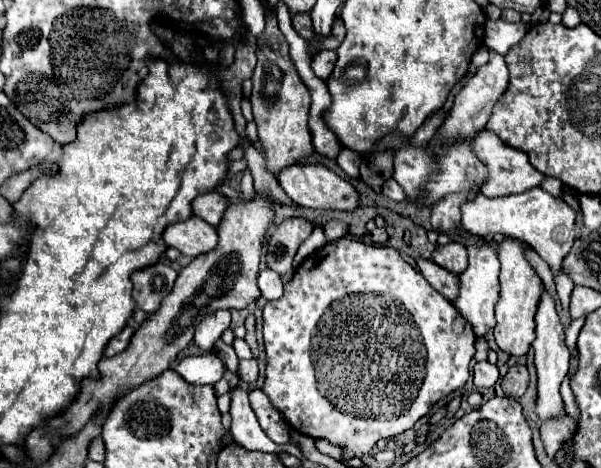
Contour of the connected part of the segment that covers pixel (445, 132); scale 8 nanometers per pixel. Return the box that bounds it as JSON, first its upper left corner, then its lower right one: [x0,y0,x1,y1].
[434,52,510,140]

